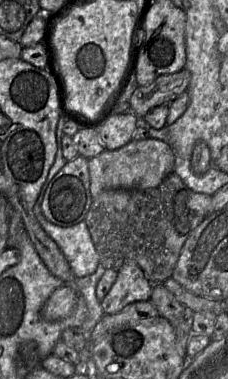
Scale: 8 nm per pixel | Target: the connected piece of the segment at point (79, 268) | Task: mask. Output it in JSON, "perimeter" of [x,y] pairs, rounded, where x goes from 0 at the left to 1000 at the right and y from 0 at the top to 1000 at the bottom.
{"perimeter":[[[263,306],[250,335],[246,335],[246,383],[250,383],[250,398],[246,412],[232,435],[224,438],[206,470],[175,501],[171,517],[149,538],[145,557],[149,565],[189,602],[189,607],[211,617],[211,623],[254,646],[281,675],[289,678],[294,689],[307,697],[307,704],[329,726],[333,734],[360,734],[386,726],[408,723],[421,710],[430,707],[430,699],[439,694],[439,681],[425,668],[425,660],[417,654],[417,646],[408,641],[399,617],[390,612],[386,596],[377,586],[364,580],[346,586],[342,591],[329,591],[320,596],[303,599],[268,599],[250,596],[224,586],[215,586],[197,570],[184,562],[180,538],[193,522],[193,515],[202,509],[202,501],[241,467],[241,462],[276,443],[276,438],[294,430],[294,425],[276,414],[272,401],[272,361],[281,356],[276,351],[276,335],[294,317]]]}

